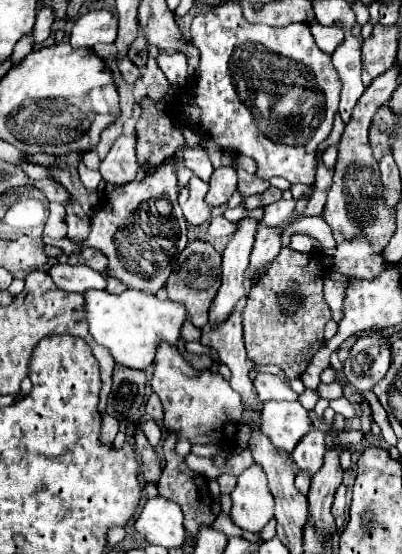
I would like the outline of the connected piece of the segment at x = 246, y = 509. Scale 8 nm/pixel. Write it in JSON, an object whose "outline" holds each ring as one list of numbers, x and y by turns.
{"outline":[[258,465,248,467,230,495,232,521,246,531,260,533,262,527,274,517,274,497,268,489,264,471]]}

